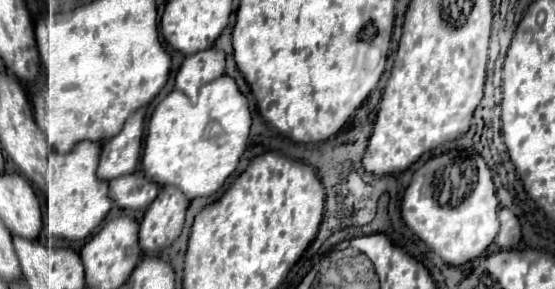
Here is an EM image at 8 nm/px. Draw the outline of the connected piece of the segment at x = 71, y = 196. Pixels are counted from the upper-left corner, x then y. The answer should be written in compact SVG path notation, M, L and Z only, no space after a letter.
M76 144L72 152L62 154L62 168L54 168L58 176L44 176L44 230L50 236L66 238L66 240L84 240L90 236L100 222L106 218L108 210L112 208L114 200L110 200L108 184L102 184L98 180L96 168L98 168L98 156L100 156L100 144Z

